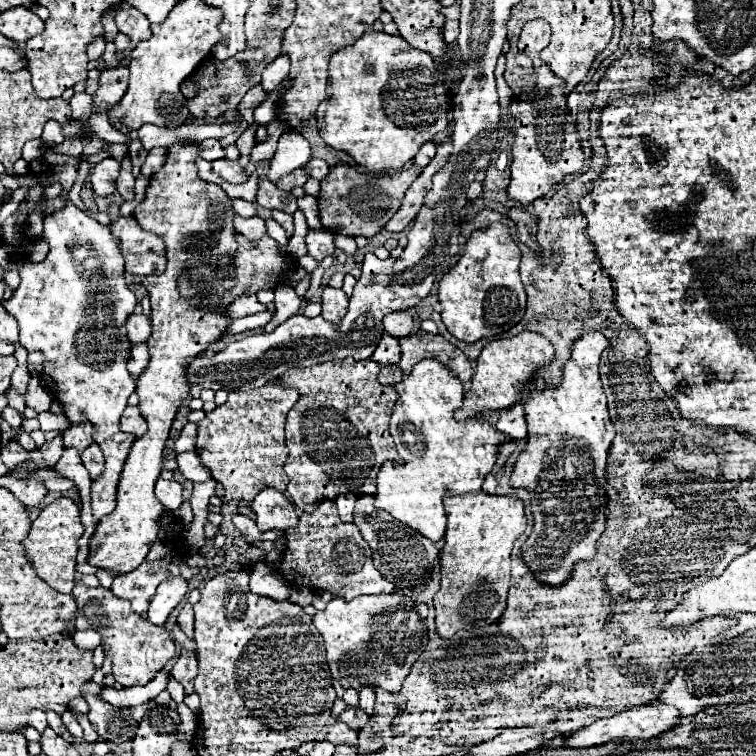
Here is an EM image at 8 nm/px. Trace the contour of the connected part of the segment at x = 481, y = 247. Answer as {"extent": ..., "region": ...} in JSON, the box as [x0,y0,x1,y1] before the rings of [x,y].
{"extent":[439,223,525,343],"region":[[[493,223],[485,231],[475,231],[457,265],[439,281],[441,317],[451,335],[459,341],[475,343],[479,339],[499,337],[515,327],[525,315],[525,289],[519,279],[521,249],[511,239],[509,227]]]}

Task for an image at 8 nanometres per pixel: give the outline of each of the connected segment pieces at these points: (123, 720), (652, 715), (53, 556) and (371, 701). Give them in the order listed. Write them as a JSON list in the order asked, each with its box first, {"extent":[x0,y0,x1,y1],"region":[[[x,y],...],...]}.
[{"extent":[83,681,137,743],"region":[[[89,681],[83,685],[83,697],[89,703],[91,711],[89,711],[89,721],[93,725],[93,729],[99,733],[99,737],[103,741],[111,741],[111,743],[123,743],[135,737],[135,729],[137,723],[131,721],[131,715],[123,715],[119,709],[115,709],[113,705],[105,703],[99,699],[99,691],[103,687]]]},{"extent":[567,705,683,747],"region":[[[647,705],[647,707],[635,707],[631,711],[621,711],[609,719],[599,719],[597,723],[571,733],[567,737],[567,745],[569,747],[595,747],[595,745],[603,745],[603,743],[611,743],[611,741],[635,741],[635,739],[643,739],[649,741],[653,737],[659,737],[665,731],[675,729],[677,725],[683,723],[683,717],[679,717],[679,711],[671,705]]]},{"extent":[27,497,83,593],"region":[[[59,497],[49,507],[45,507],[39,517],[33,521],[33,535],[27,537],[27,549],[33,549],[33,567],[39,577],[49,579],[49,585],[61,593],[71,593],[75,579],[75,557],[77,557],[77,541],[83,535],[83,523],[79,517],[79,507],[69,497]]]},{"extent":[359,691,375,715],"region":[[[363,691],[359,695],[359,707],[367,713],[373,715],[373,705],[375,705],[375,691]]]}]

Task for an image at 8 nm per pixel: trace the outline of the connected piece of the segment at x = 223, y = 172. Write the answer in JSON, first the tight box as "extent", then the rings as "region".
{"extent":[213,159,247,183],"region":[[[219,159],[219,161],[213,161],[213,171],[217,175],[221,175],[225,181],[229,183],[245,183],[247,181],[247,175],[245,175],[245,169],[237,163],[237,161],[229,161],[229,159]]]}

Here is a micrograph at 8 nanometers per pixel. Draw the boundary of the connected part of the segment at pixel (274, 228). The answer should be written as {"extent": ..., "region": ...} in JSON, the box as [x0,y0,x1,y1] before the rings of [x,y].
{"extent":[266,218,289,255],"region":[[[272,218],[266,220],[266,227],[267,234],[277,242],[280,253],[286,255],[289,239],[286,236],[285,230]]]}

